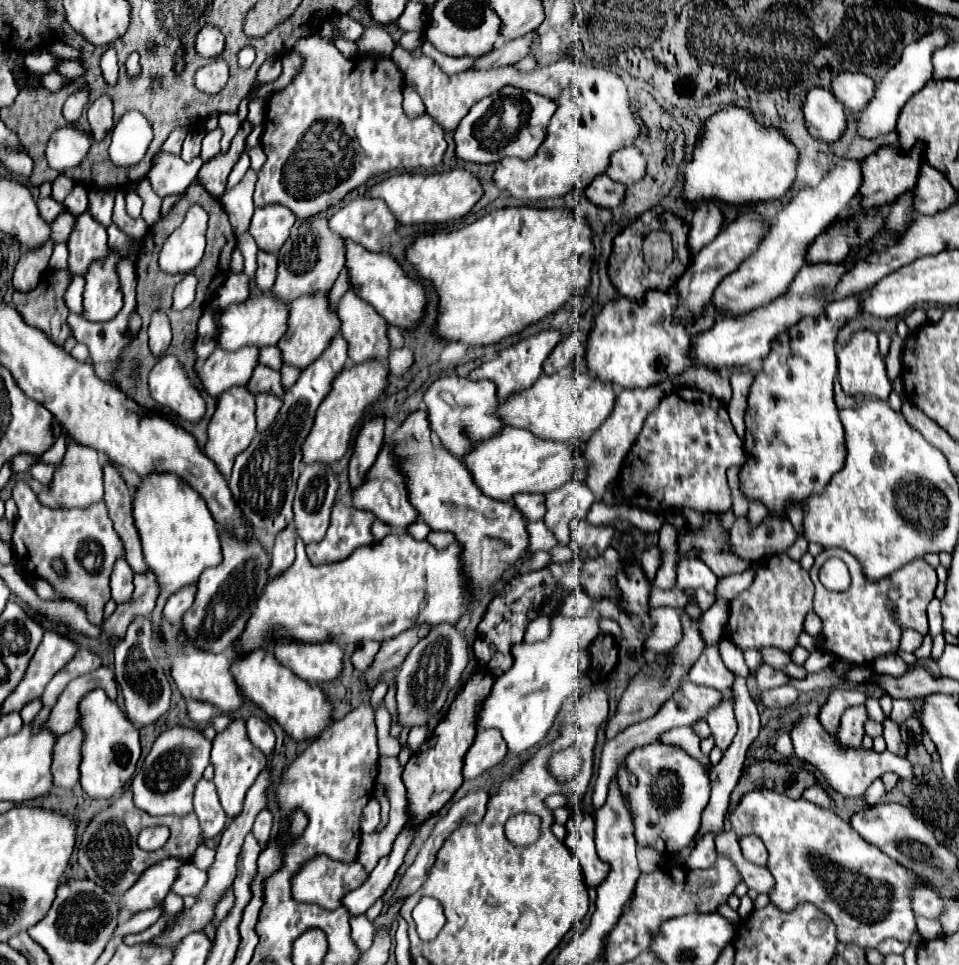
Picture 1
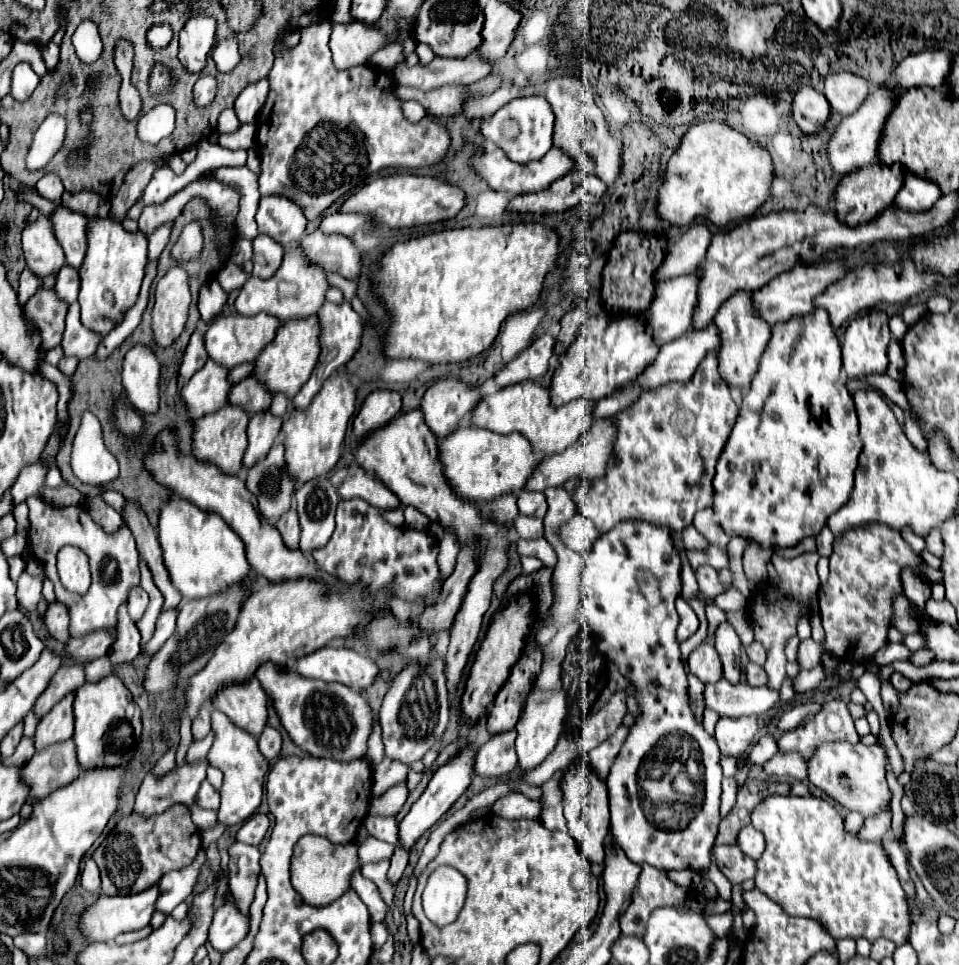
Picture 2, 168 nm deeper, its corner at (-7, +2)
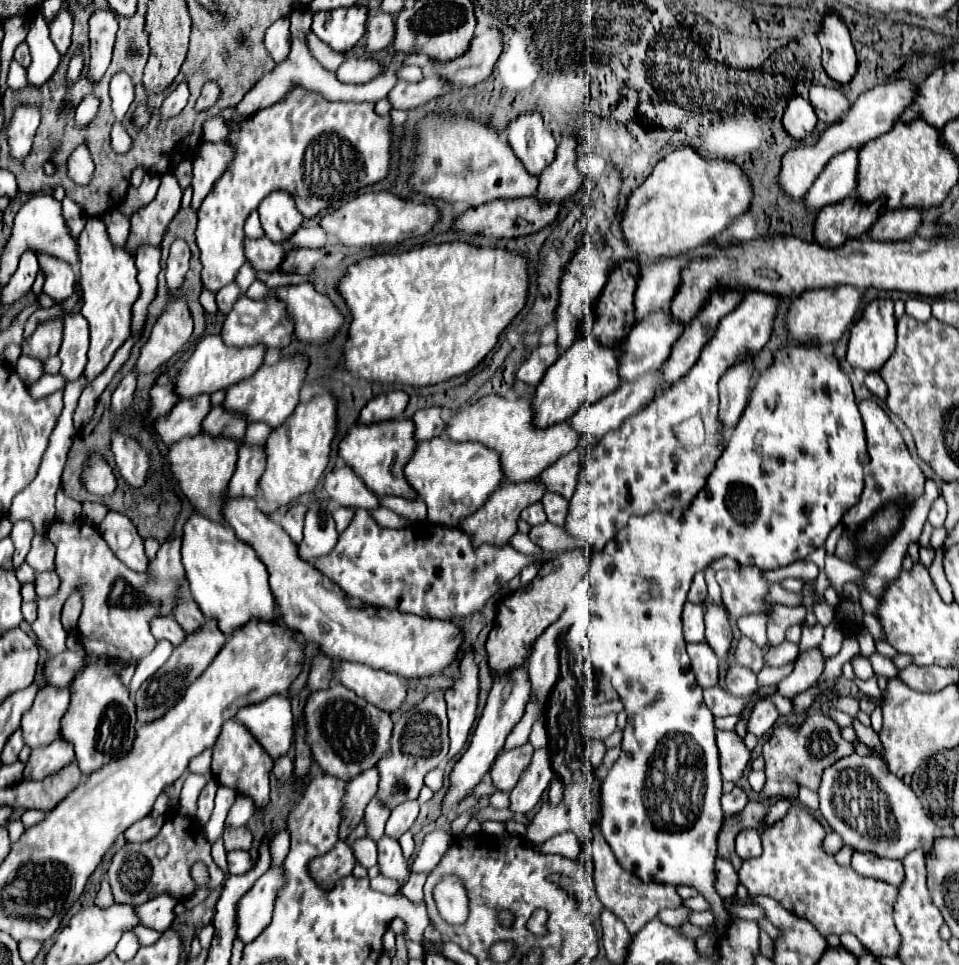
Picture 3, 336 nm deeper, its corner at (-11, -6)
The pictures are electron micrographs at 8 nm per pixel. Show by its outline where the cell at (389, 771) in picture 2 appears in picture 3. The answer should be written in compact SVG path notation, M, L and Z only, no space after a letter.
M375 796L371 798L371 802L367 804L365 808L365 822L367 822L367 828L369 828L369 836L377 842L381 836L383 836L383 830L385 830L385 822L389 818L391 810L385 810L385 802L377 800Z

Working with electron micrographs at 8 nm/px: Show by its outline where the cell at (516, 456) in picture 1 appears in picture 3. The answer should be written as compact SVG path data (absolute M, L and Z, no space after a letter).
M447 434L419 442L405 474L407 482L411 482L425 500L429 522L447 528L459 528L461 520L479 510L505 480L501 458L495 450L479 442L455 442Z

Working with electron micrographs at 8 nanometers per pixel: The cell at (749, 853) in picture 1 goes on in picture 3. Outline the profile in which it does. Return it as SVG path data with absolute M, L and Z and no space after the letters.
M741 830L737 834L737 840L735 840L735 850L737 854L743 858L743 860L749 860L749 858L757 858L763 848L761 848L761 836L757 830Z

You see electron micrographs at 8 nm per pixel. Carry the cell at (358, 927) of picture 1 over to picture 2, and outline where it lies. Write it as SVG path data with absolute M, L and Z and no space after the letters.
M377 922L371 926L371 938L373 938L373 948L381 948L387 940L387 928L383 922Z

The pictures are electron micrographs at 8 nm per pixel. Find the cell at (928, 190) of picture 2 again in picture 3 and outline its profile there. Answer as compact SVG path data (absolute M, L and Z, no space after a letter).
M899 208L899 210L887 210L879 216L877 224L869 230L869 238L875 238L879 242L899 242L899 240L911 240L917 234L917 228L921 226L923 216L917 208Z

